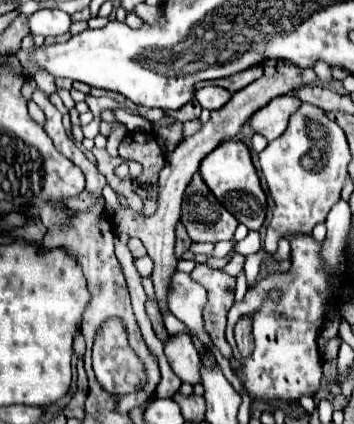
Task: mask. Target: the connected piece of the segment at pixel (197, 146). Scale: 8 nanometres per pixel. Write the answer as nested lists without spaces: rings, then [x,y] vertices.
[[[279,61],[275,77],[271,77],[271,79],[259,77],[245,89],[237,91],[229,99],[229,103],[223,105],[223,109],[217,109],[211,113],[211,119],[201,127],[201,131],[197,131],[191,137],[185,137],[181,141],[181,145],[177,145],[177,149],[167,155],[167,165],[163,167],[161,177],[159,177],[159,209],[155,215],[139,217],[139,215],[135,215],[135,211],[126,208],[114,216],[113,223],[116,229],[127,233],[129,237],[139,237],[143,241],[143,245],[147,247],[147,255],[153,259],[153,285],[155,285],[155,297],[159,301],[161,311],[167,311],[167,295],[169,295],[169,287],[171,287],[169,283],[171,283],[171,275],[177,271],[177,263],[179,263],[179,259],[173,253],[173,247],[175,247],[175,225],[179,221],[183,193],[185,193],[185,187],[189,185],[191,177],[199,171],[199,163],[217,145],[221,145],[227,139],[233,139],[257,109],[265,107],[271,99],[275,99],[279,95],[287,95],[299,87],[311,85],[315,79],[317,79],[317,75],[311,69],[297,69],[295,65],[289,65],[289,61]]]

